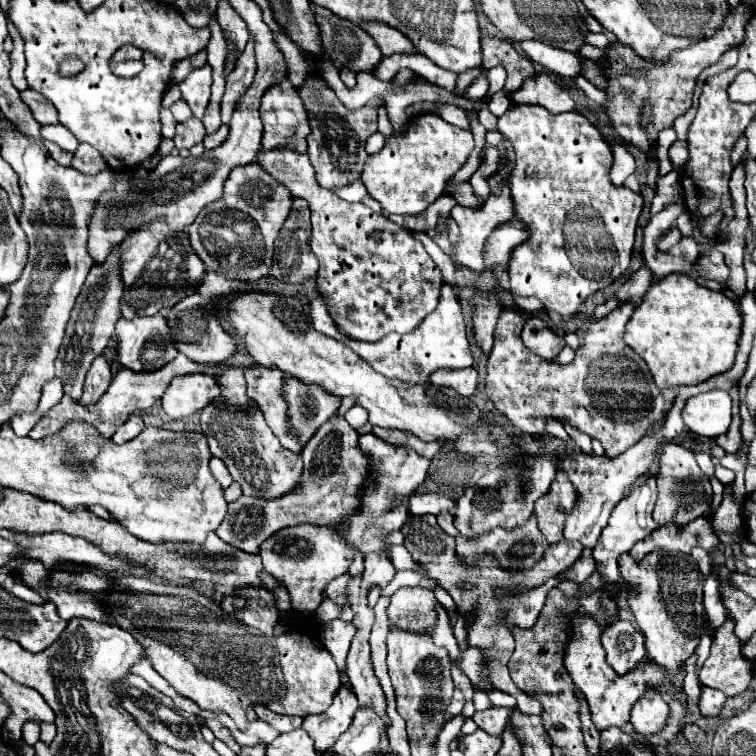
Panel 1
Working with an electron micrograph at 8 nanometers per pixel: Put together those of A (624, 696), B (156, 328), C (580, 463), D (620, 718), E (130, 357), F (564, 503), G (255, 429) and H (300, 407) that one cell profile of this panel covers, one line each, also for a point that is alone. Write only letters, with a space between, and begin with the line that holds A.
A D
B E
C
F
G
H

